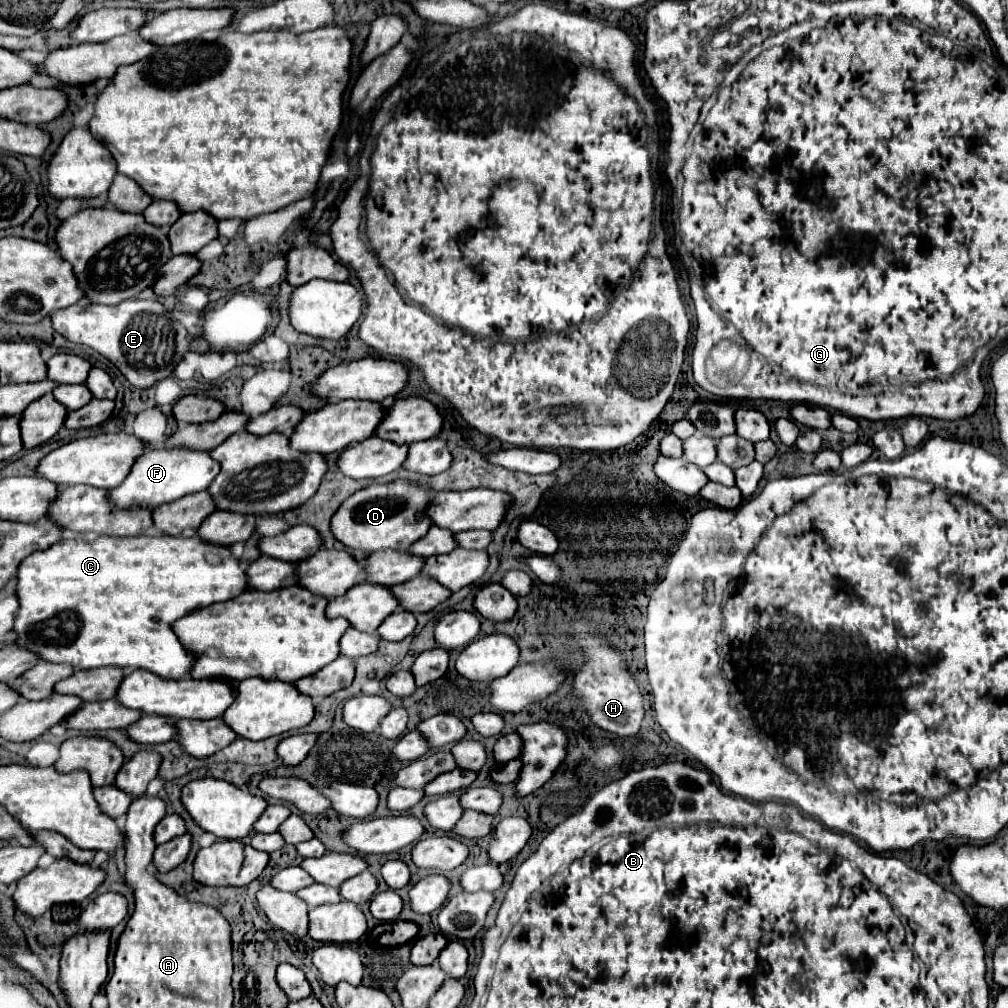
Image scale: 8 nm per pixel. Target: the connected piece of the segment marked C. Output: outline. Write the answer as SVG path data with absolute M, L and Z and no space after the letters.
M100 535L96 541L90 541L90 543L78 541L78 539L64 539L44 551L32 553L18 567L16 593L20 599L20 611L18 611L16 623L14 623L14 633L16 633L14 645L30 649L50 663L70 663L70 665L74 665L74 669L94 669L94 667L104 667L104 665L118 665L118 667L128 667L128 669L146 669L146 671L152 671L166 679L182 679L182 677L190 675L190 669L196 663L196 655L190 653L188 649L184 649L184 645L180 645L180 639L174 635L170 623L174 623L182 615L188 615L200 607L208 607L216 601L228 601L232 597L238 597L244 591L248 591L248 581L244 581L244 571L240 567L240 559L236 559L232 555L230 547L224 547L224 545L212 545L212 543L196 539L196 537L186 539L186 537L170 537L170 535L162 535L162 537L148 537L148 535L104 537L104 535Z

